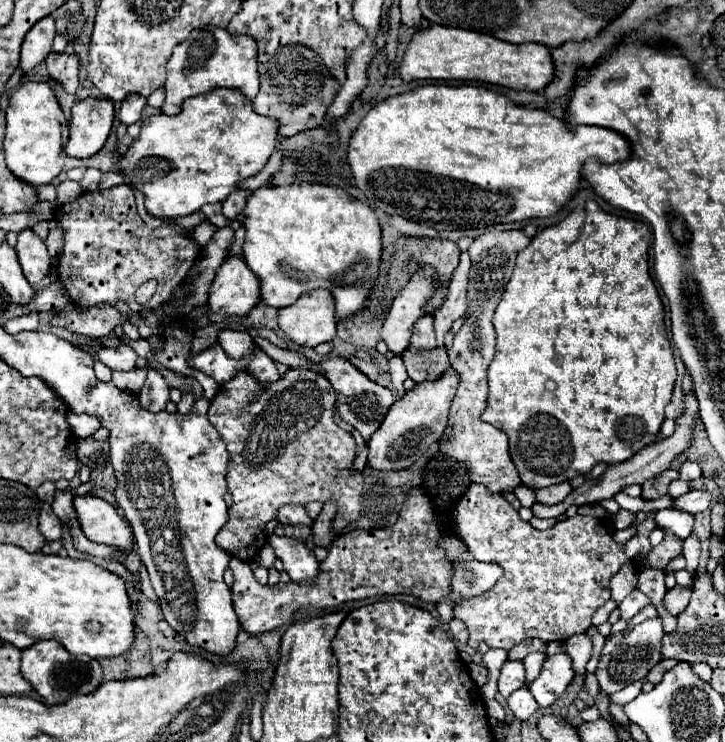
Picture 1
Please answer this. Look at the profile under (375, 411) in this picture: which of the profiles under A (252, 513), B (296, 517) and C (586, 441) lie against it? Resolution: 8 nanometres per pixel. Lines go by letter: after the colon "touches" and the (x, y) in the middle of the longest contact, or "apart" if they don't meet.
A: touches (332, 388)
B: apart
C: apart

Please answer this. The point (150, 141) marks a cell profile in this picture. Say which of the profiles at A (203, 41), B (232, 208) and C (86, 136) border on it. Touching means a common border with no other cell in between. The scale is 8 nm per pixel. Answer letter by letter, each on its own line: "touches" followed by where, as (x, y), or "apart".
A: touches (204, 93)
B: touches (231, 193)
C: apart

